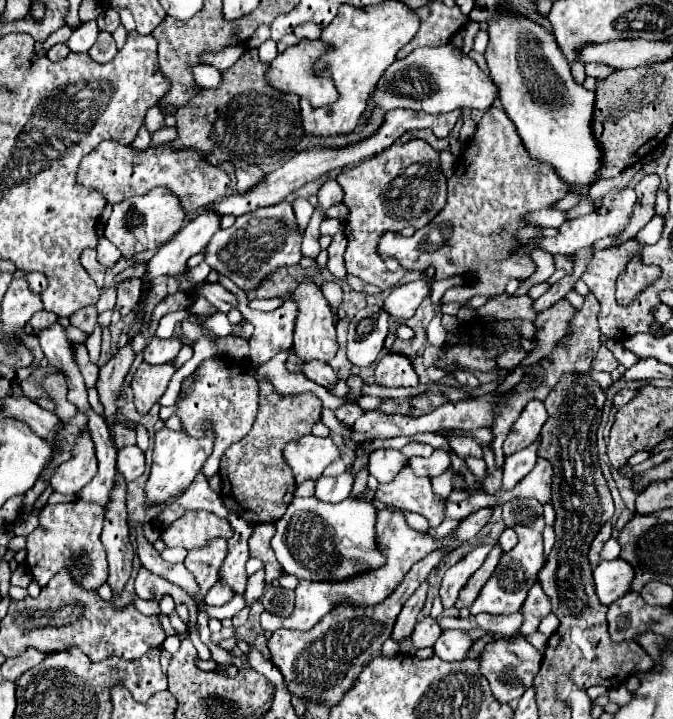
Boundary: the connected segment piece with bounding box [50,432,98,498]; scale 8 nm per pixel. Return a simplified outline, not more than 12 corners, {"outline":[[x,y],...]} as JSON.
{"outline":[[82,432],[72,458],[50,480],[52,490],[76,498],[96,474],[96,454]]}

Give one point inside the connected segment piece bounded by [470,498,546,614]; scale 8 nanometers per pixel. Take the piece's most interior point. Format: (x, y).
(505, 592)

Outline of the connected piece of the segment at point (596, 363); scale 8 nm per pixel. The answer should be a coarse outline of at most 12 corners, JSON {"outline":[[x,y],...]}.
{"outline":[[600,337],[601,344],[592,362],[592,370],[610,373],[619,365],[605,345],[609,338]]}

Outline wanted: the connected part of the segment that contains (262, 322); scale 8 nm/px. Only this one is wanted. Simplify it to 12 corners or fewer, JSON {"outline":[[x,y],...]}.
{"outline":[[296,302],[272,312],[238,304],[254,324],[250,360],[292,348]]}

